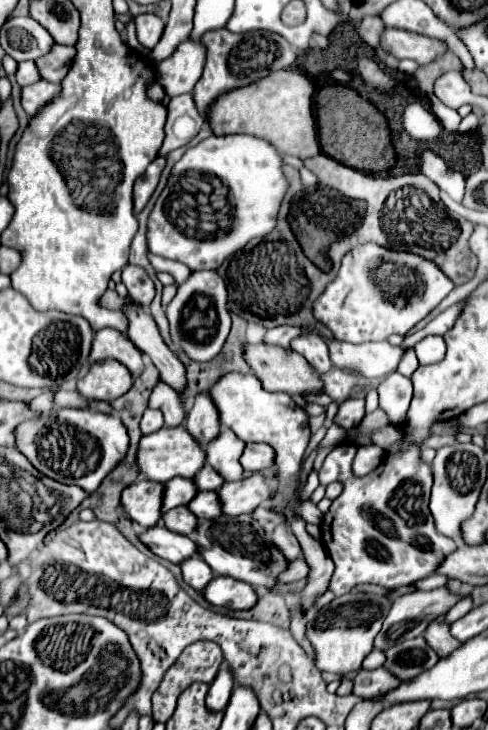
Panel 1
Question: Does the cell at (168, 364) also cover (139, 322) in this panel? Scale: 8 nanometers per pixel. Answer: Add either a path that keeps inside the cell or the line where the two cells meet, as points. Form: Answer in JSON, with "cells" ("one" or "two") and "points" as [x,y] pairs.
{"cells":"one","points":[[148,343]]}

